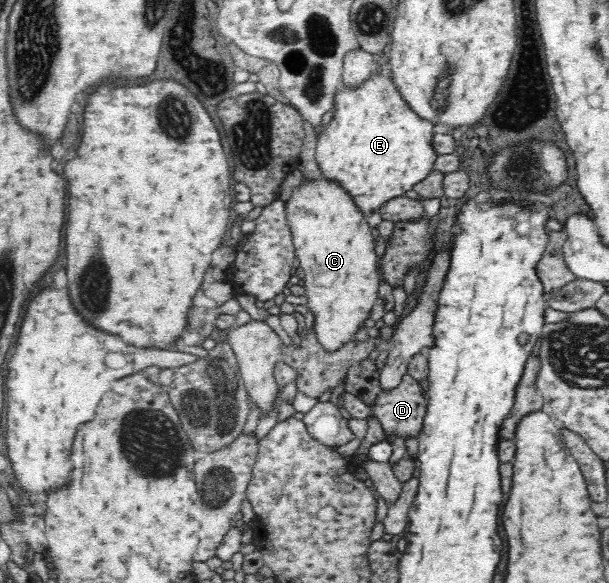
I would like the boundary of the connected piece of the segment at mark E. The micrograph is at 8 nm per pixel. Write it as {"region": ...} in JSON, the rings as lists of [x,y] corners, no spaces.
{"region":[[[381,69],[364,79],[360,85],[341,83],[334,98],[334,113],[328,126],[319,133],[315,157],[325,177],[335,179],[350,192],[359,210],[366,214],[378,210],[384,201],[404,196],[416,183],[434,170],[437,156],[432,146],[434,123],[422,119],[404,101],[389,70]]]}

